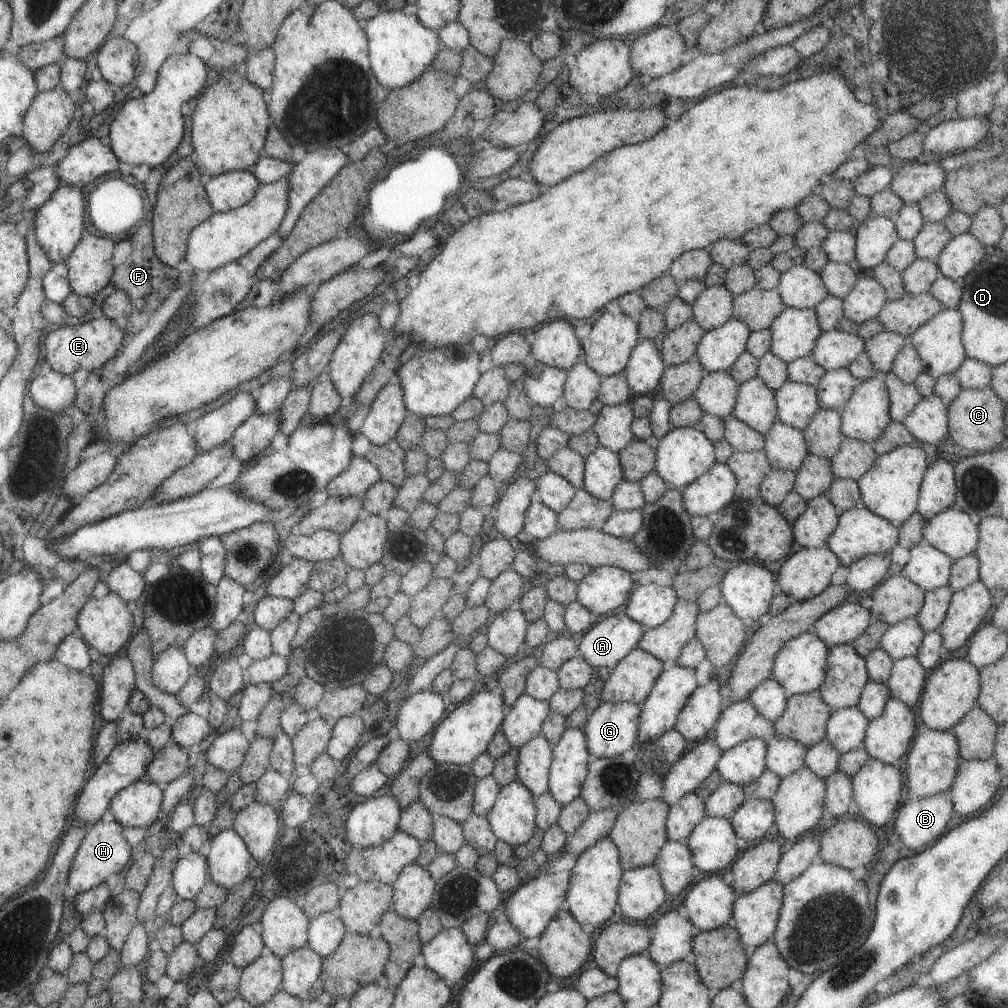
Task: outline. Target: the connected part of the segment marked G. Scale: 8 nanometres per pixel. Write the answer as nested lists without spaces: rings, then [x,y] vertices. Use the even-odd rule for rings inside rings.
[[[602,702],[582,726],[592,758],[614,757],[636,742],[637,719],[642,703]]]

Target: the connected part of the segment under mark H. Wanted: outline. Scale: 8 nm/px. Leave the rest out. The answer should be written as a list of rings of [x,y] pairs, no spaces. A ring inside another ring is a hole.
[[[99,819],[87,828],[76,848],[67,871],[67,886],[78,895],[103,883],[107,876],[118,874],[123,870],[123,866],[127,866],[129,858],[133,858],[134,851],[135,849],[123,838],[122,826],[119,823],[115,821],[107,823]]]

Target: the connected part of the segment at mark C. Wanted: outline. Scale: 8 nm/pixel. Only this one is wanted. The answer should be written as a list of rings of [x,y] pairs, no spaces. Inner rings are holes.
[[[987,386],[980,389],[961,389],[946,406],[947,436],[955,445],[967,451],[985,452],[998,447],[1004,439],[1005,403]]]

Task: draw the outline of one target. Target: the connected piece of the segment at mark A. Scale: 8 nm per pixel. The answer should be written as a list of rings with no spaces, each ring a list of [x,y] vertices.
[[[620,611],[606,616],[576,637],[577,656],[592,667],[612,669],[633,647],[645,630]]]

